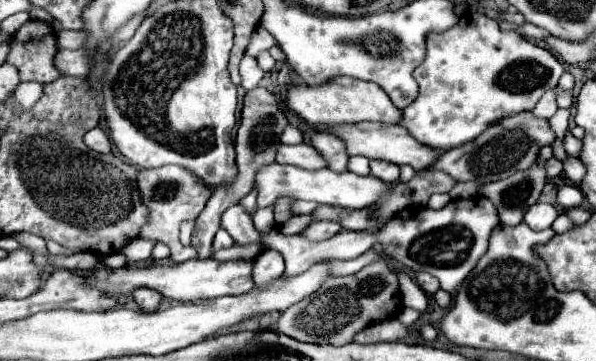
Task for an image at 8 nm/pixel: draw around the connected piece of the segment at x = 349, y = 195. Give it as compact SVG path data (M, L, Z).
M272 162L270 166L262 166L256 174L254 186L258 190L258 206L274 206L278 198L294 198L294 200L312 200L318 204L330 204L330 206L342 206L342 208L366 208L380 200L382 194L386 194L392 186L374 178L374 176L358 176L352 172L332 172L328 168L322 170L304 170L298 166L282 166Z

